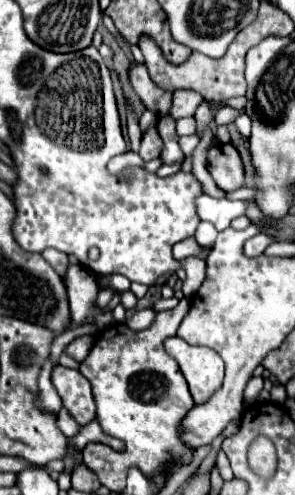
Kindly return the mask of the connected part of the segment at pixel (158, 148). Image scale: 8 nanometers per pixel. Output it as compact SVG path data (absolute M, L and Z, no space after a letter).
M148 128L146 134L142 136L142 146L140 146L140 156L142 160L154 160L162 152L162 138L158 136L156 128Z

